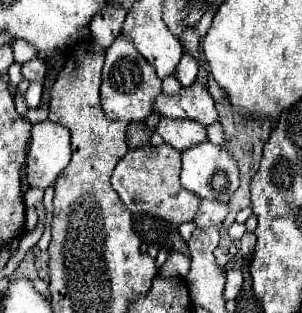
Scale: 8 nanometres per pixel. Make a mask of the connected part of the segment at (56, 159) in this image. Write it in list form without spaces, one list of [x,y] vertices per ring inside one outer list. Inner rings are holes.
[[[51,120],[39,122],[31,130],[31,144],[27,152],[27,182],[31,188],[47,190],[55,184],[59,174],[69,166],[71,144],[69,130]]]

